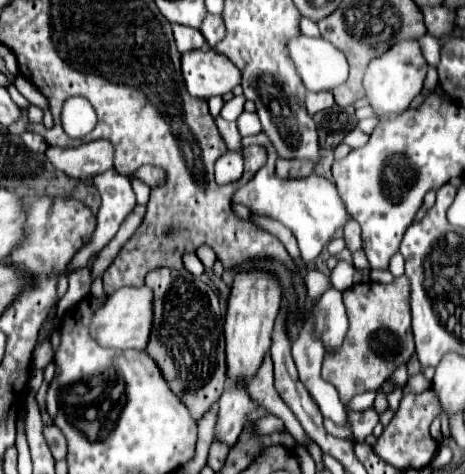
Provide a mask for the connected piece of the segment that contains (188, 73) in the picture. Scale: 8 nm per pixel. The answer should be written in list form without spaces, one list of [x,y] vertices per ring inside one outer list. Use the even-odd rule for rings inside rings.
[[[193,50],[181,58],[187,92],[197,98],[223,96],[241,84],[239,68],[223,54]]]

